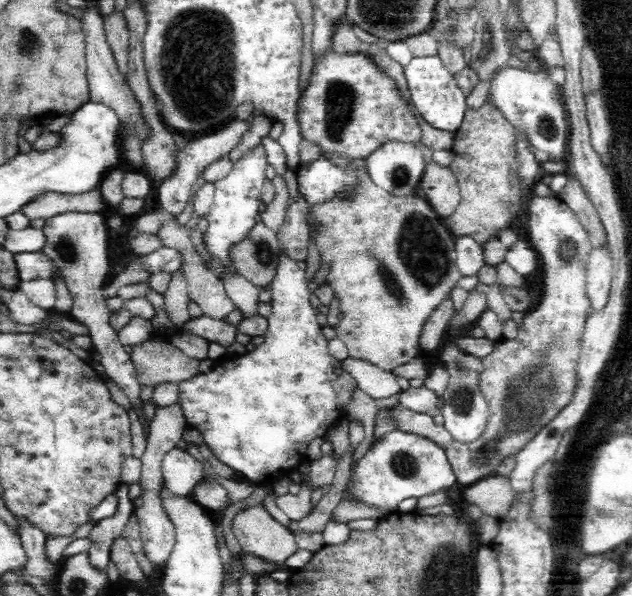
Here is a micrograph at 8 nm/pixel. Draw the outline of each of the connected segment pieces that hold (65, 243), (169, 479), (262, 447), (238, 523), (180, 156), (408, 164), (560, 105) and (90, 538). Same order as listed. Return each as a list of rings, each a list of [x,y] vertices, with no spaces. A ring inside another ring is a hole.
[[[72,210],[46,219],[42,229],[46,235],[46,246],[42,250],[60,269],[62,278],[73,298],[72,308],[68,315],[76,322],[84,324],[88,329],[88,335],[93,340],[93,351],[100,353],[102,371],[105,371],[109,379],[114,381],[128,396],[130,403],[136,408],[143,426],[144,417],[141,409],[144,402],[140,398],[141,385],[136,375],[136,367],[131,361],[127,347],[119,341],[117,332],[108,323],[112,312],[108,309],[106,299],[102,295],[104,280],[108,276],[110,266],[108,256],[110,230],[107,225],[107,218],[96,212]]]
[[[183,445],[170,450],[163,459],[162,472],[167,488],[173,496],[188,497],[202,480],[204,466],[194,459]]]
[[[284,249],[279,251],[276,274],[272,278],[272,314],[267,317],[268,327],[264,342],[255,345],[254,350],[242,355],[228,356],[207,373],[198,373],[190,380],[178,383],[178,405],[186,422],[202,434],[212,454],[232,470],[242,472],[244,479],[257,484],[269,484],[291,471],[307,459],[309,444],[315,438],[324,438],[326,431],[344,416],[347,404],[358,387],[354,378],[341,367],[327,347],[328,340],[322,334],[324,326],[316,321],[310,298],[309,284],[305,270],[300,270]]]
[[[262,504],[244,508],[236,514],[232,521],[232,531],[241,546],[241,550],[256,559],[263,560],[267,566],[285,568],[286,560],[298,550],[294,534],[272,518]]]
[[[234,119],[230,121],[230,124],[226,124],[224,128],[221,128],[218,132],[212,132],[209,135],[200,136],[198,139],[189,141],[183,149],[177,151],[177,165],[175,171],[170,178],[162,181],[158,189],[158,206],[166,210],[166,212],[172,213],[174,218],[178,216],[186,208],[188,202],[190,202],[190,194],[192,194],[192,188],[198,180],[198,177],[203,175],[204,168],[210,166],[210,164],[216,162],[218,158],[224,158],[228,156],[232,148],[236,148],[242,140],[242,134],[248,132],[248,122],[242,119]]]
[[[412,142],[382,143],[364,159],[374,184],[399,197],[414,192],[426,168],[424,156]]]
[[[552,66],[538,71],[526,71],[518,68],[502,68],[498,70],[496,78],[492,78],[488,96],[492,97],[493,104],[501,109],[502,115],[520,129],[533,148],[550,154],[552,160],[566,160],[566,148],[569,146],[570,121],[566,112],[563,94],[562,78],[564,67]]]
[[[121,483],[113,492],[116,495],[118,506],[114,516],[100,520],[87,536],[85,541],[89,543],[88,559],[90,564],[96,569],[107,572],[110,561],[110,546],[114,542],[114,538],[122,536],[123,530],[128,524],[129,518],[135,515],[135,506],[130,501],[128,495],[128,483]]]

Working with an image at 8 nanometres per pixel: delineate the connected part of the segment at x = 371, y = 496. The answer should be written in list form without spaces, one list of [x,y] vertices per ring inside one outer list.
[[[394,428],[383,433],[355,463],[349,478],[349,492],[357,496],[358,502],[376,506],[384,515],[389,515],[398,511],[398,504],[402,500],[445,491],[454,486],[456,480],[457,476],[450,467],[444,449],[439,448],[430,438]]]

